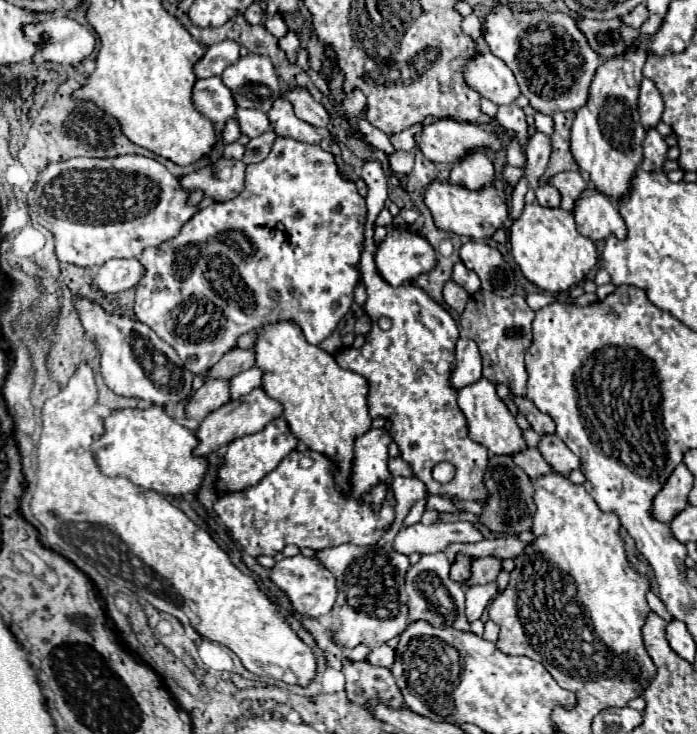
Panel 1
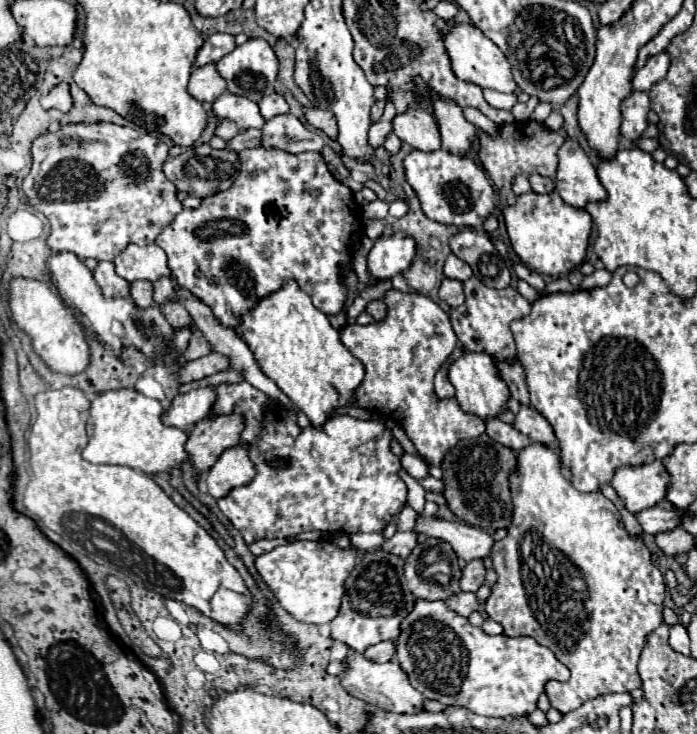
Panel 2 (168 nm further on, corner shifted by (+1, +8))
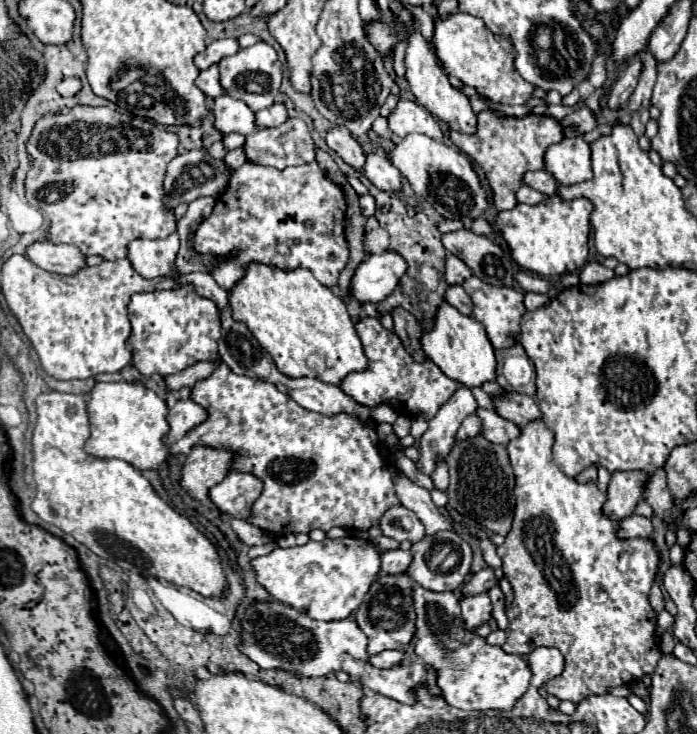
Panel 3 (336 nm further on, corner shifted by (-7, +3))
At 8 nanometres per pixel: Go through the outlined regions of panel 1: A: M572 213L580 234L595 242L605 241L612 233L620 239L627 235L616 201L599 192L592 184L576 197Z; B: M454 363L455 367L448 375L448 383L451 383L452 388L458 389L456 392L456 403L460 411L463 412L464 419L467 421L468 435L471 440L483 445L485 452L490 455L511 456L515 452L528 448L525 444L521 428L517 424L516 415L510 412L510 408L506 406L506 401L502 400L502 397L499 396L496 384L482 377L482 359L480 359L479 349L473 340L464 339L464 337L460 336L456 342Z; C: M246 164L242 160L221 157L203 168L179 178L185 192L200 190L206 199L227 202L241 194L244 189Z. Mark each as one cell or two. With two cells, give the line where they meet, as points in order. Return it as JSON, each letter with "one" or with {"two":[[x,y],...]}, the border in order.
{"A":"one","B":{"two":[[482,377],[469,383],[457,388]]},"C":"one"}

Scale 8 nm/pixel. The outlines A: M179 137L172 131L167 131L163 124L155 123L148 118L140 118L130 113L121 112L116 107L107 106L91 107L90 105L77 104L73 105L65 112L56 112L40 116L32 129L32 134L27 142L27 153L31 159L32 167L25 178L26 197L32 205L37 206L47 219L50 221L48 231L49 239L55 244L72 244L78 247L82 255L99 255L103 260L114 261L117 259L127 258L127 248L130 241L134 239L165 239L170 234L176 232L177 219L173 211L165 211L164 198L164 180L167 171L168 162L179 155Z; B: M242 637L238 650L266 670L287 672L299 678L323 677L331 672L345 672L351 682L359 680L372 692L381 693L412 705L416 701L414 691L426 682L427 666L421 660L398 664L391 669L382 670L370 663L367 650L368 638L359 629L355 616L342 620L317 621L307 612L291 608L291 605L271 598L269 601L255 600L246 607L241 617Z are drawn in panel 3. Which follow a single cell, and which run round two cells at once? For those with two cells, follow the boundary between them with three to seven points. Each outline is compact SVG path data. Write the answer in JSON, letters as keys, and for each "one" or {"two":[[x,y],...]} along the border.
{"A":"one","B":"one"}

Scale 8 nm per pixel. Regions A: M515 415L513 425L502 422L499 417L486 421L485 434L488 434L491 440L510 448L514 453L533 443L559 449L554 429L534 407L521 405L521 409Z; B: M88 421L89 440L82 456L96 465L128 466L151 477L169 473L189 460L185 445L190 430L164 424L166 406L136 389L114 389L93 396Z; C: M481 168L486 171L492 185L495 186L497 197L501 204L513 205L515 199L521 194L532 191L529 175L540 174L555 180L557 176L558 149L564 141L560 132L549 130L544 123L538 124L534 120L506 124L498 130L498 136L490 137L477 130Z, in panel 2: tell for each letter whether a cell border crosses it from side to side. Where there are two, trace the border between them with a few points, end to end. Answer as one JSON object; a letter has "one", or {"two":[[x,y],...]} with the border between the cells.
{"A":{"two":[[513,424],[523,433],[533,442]]},"B":"one","C":{"two":[[528,175],[525,172],[518,173],[512,179],[511,190],[516,197]]}}

